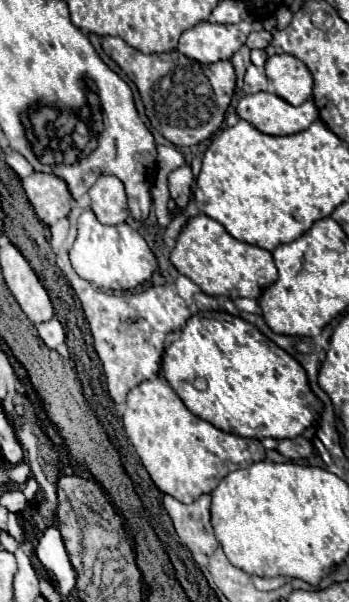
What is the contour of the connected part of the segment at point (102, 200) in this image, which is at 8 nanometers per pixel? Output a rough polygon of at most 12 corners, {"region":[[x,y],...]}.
{"region":[[101,175],[89,189],[91,209],[105,225],[127,221],[125,185]]}

